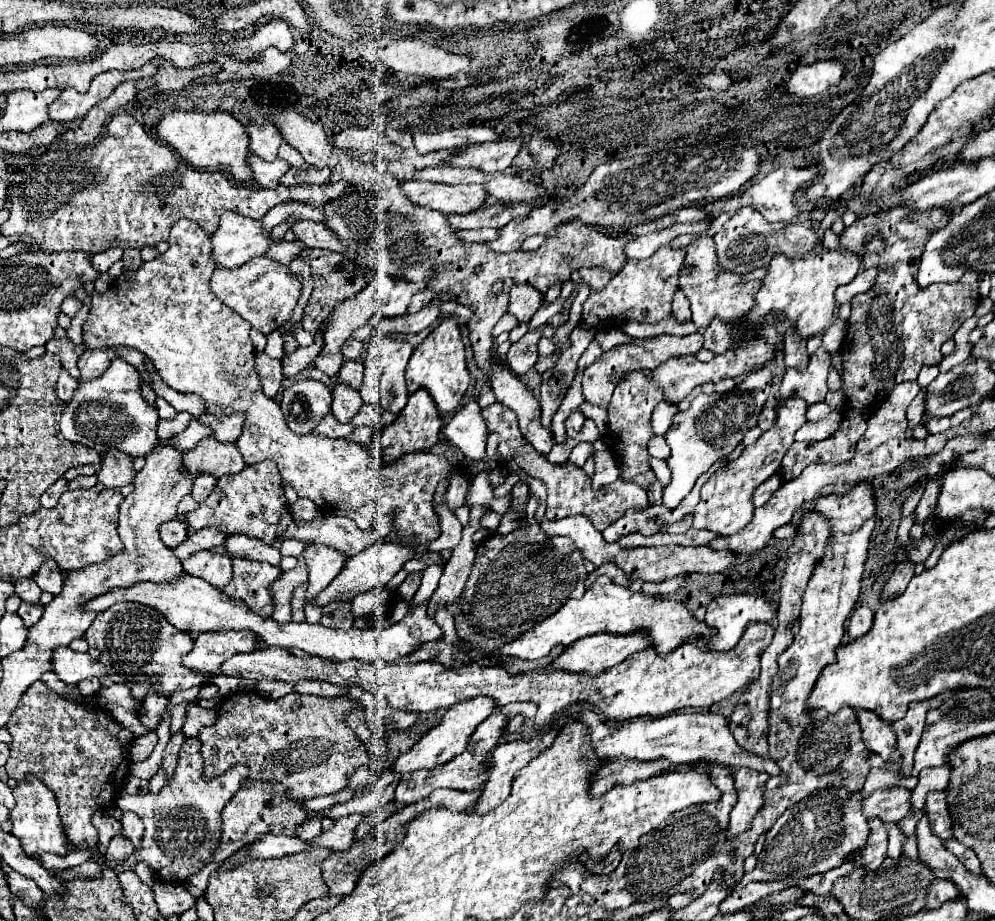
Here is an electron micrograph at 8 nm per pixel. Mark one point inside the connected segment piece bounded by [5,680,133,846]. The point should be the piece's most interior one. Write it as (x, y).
(79, 752)

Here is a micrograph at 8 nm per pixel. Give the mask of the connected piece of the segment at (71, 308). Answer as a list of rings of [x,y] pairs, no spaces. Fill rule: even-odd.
[[[66,298],[61,304],[61,312],[67,314],[69,318],[75,318],[79,310],[81,310],[81,302],[77,298]]]

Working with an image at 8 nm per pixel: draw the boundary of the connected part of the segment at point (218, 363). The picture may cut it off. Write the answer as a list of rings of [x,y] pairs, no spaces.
[[[181,218],[173,224],[171,236],[169,236],[169,250],[165,254],[159,254],[151,262],[143,262],[139,270],[135,272],[123,272],[113,286],[105,294],[91,294],[91,312],[87,322],[83,324],[83,342],[87,348],[113,348],[113,346],[129,346],[145,356],[149,356],[159,370],[163,382],[171,386],[173,390],[181,394],[197,394],[205,402],[207,414],[213,416],[225,416],[231,414],[231,408],[235,412],[247,412],[243,422],[243,432],[237,438],[235,446],[239,448],[245,464],[257,464],[263,460],[273,460],[281,474],[281,486],[287,484],[299,494],[299,498],[309,498],[317,504],[321,514],[335,514],[335,516],[347,516],[355,520],[355,524],[363,530],[371,528],[377,504],[385,514],[393,514],[393,530],[395,530],[395,542],[397,544],[409,544],[409,546],[427,546],[431,540],[439,536],[439,518],[435,512],[435,492],[437,486],[443,480],[449,480],[447,492],[445,492],[445,504],[451,512],[455,512],[461,506],[467,506],[467,494],[471,488],[471,474],[451,464],[441,454],[431,452],[415,452],[399,458],[385,470],[369,454],[367,448],[349,442],[349,440],[329,440],[323,436],[299,436],[289,430],[283,412],[279,404],[273,398],[267,398],[263,394],[259,376],[255,372],[255,350],[249,338],[251,324],[243,320],[235,310],[231,310],[227,304],[223,304],[211,290],[209,290],[209,278],[215,270],[215,260],[211,258],[211,240],[209,236],[191,220]]]

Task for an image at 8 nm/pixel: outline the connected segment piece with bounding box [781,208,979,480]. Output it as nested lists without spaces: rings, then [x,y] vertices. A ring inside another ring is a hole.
[[[891,208],[881,214],[867,214],[857,218],[849,228],[843,230],[841,234],[841,244],[849,252],[859,252],[863,250],[863,264],[865,266],[875,266],[879,270],[877,280],[875,280],[875,292],[871,294],[859,294],[851,302],[851,320],[847,324],[847,336],[839,348],[841,354],[841,380],[843,380],[843,392],[845,392],[845,412],[841,426],[833,436],[821,442],[813,442],[807,446],[791,446],[791,450],[783,456],[781,462],[781,474],[785,480],[793,480],[803,472],[805,466],[817,464],[817,462],[827,462],[827,464],[841,464],[853,458],[855,454],[855,444],[861,438],[861,434],[867,428],[867,416],[871,410],[881,402],[881,398],[889,396],[893,388],[901,382],[915,380],[919,370],[923,366],[937,366],[941,362],[941,344],[951,340],[957,328],[975,314],[975,308],[979,304],[979,282],[977,282],[977,272],[969,270],[961,280],[951,282],[951,284],[931,284],[927,288],[921,288],[915,280],[917,276],[917,264],[923,254],[923,246],[929,240],[933,230],[939,230],[947,224],[949,220],[947,210],[929,210],[925,214],[919,212],[909,212],[903,208]],[[865,236],[871,236],[869,242],[865,242]]]

